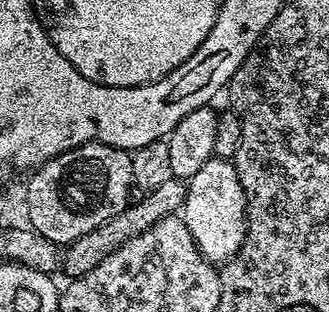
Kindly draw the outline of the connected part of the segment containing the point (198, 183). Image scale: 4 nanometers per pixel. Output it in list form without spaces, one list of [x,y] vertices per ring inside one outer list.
[[[213,158],[205,162],[205,166],[197,170],[197,174],[190,176],[186,185],[187,193],[181,215],[185,226],[189,226],[189,234],[193,234],[193,245],[201,250],[201,254],[210,264],[222,266],[233,259],[237,250],[241,250],[247,237],[247,199],[241,186],[241,178],[237,178],[237,170],[232,161]]]

